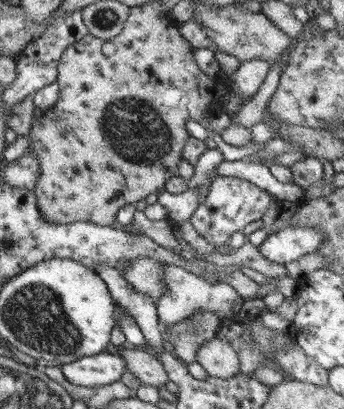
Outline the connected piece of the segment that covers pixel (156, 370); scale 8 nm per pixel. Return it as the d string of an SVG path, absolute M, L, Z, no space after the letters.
M128 346L120 347L118 350L119 355L126 362L127 371L132 373L142 385L161 388L168 382L166 372L156 357Z

